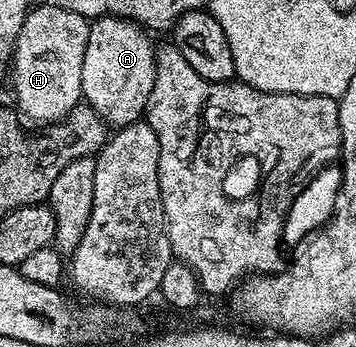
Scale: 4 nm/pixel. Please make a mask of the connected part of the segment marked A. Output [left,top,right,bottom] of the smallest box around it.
[82,16,156,127]

